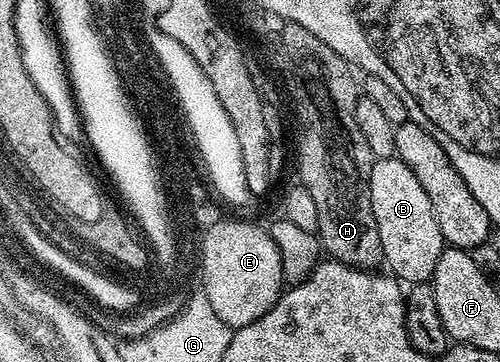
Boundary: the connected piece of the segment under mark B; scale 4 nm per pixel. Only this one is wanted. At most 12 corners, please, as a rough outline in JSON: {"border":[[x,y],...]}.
{"border":[[396,155],[369,190],[388,272],[428,282],[447,246],[427,191]]}

